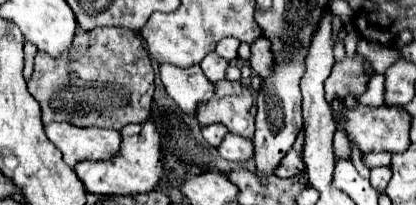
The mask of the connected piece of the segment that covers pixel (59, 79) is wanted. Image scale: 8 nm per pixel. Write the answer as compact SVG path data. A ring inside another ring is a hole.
M110 26L94 28L90 32L76 34L74 48L62 58L50 58L46 52L38 52L34 58L34 74L28 80L28 92L40 104L44 124L68 122L82 128L98 126L122 130L126 124L144 124L148 120L154 94L154 70L142 40L132 30Z

